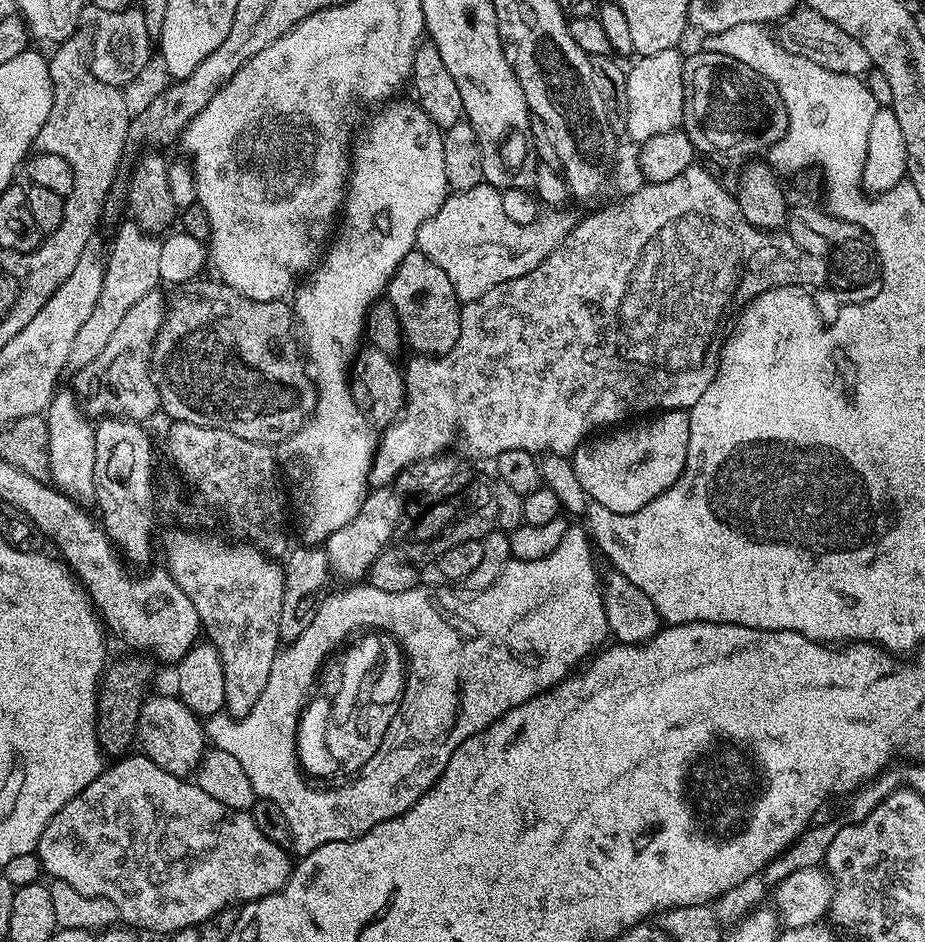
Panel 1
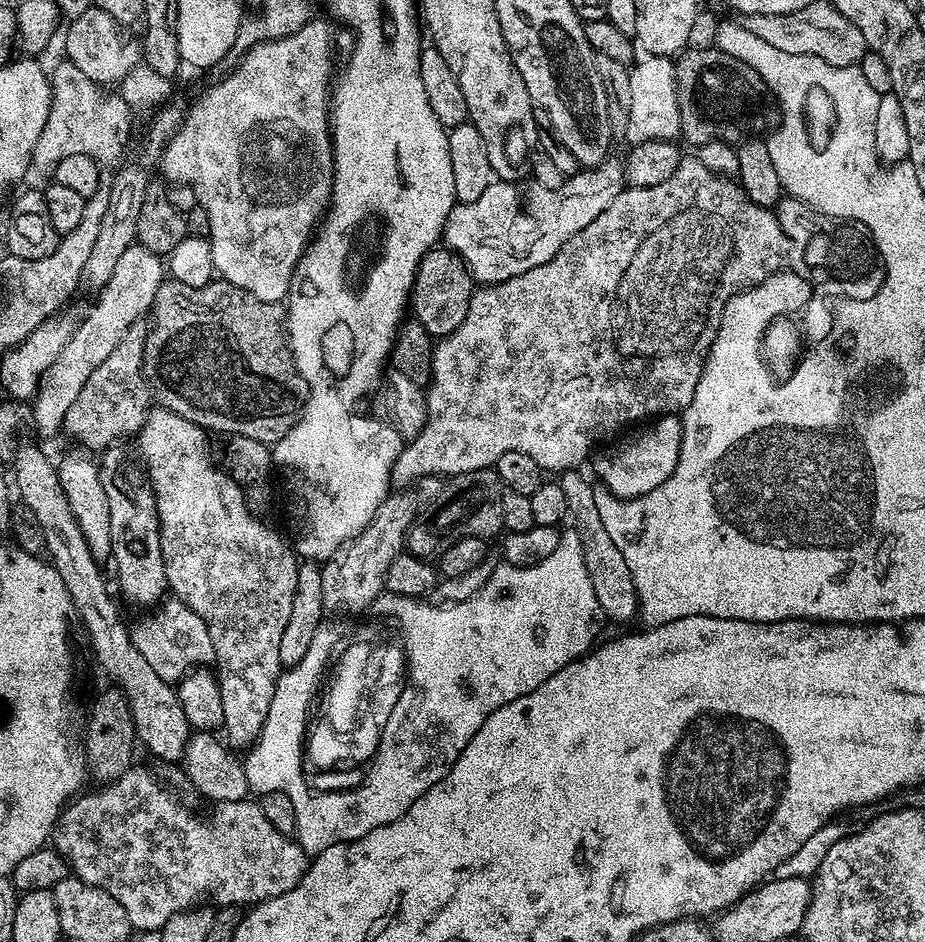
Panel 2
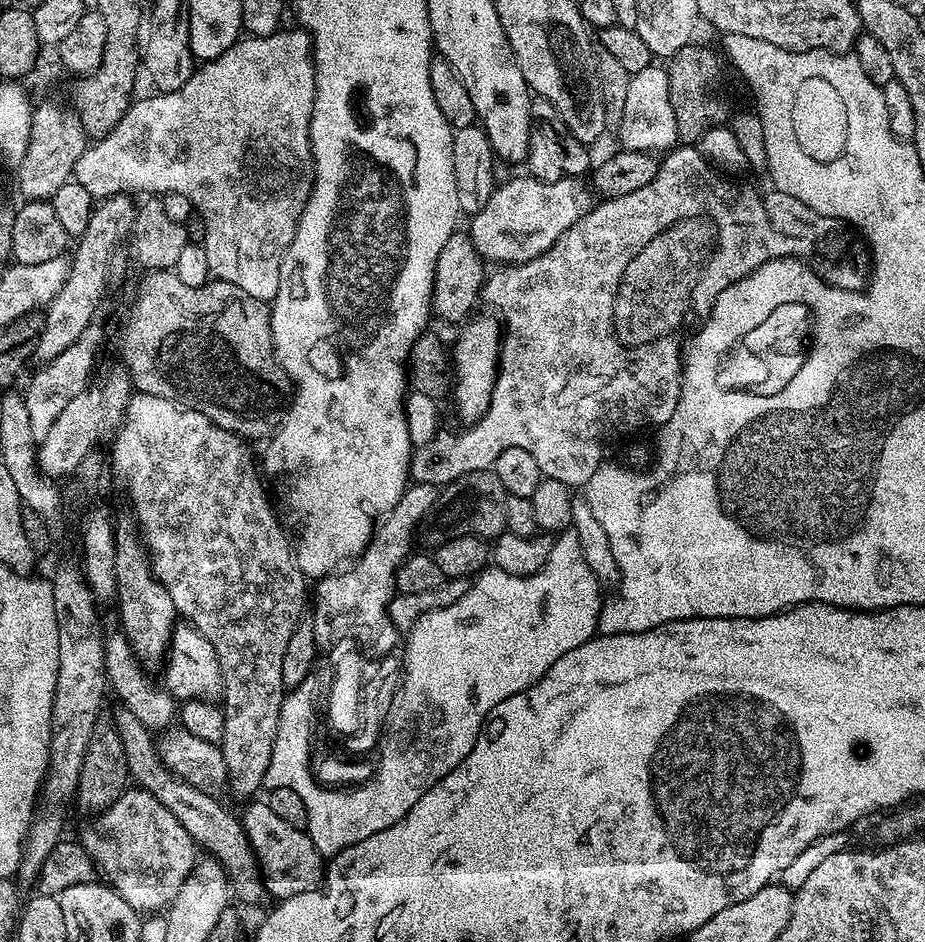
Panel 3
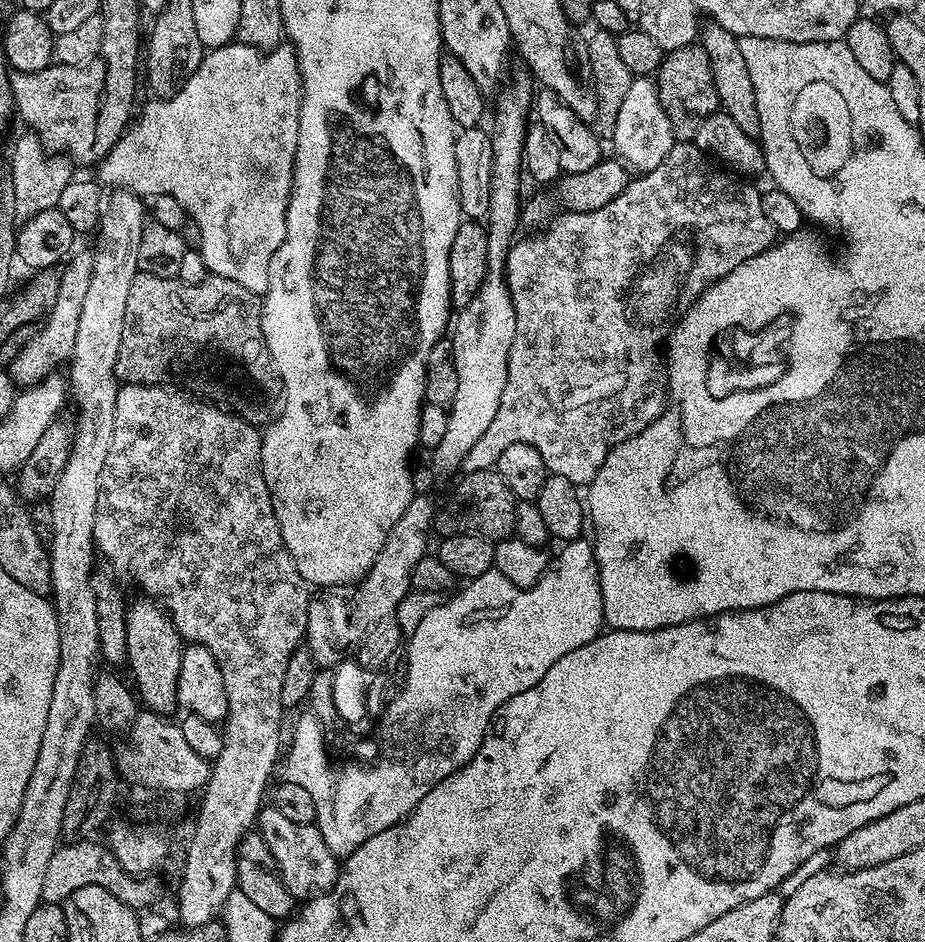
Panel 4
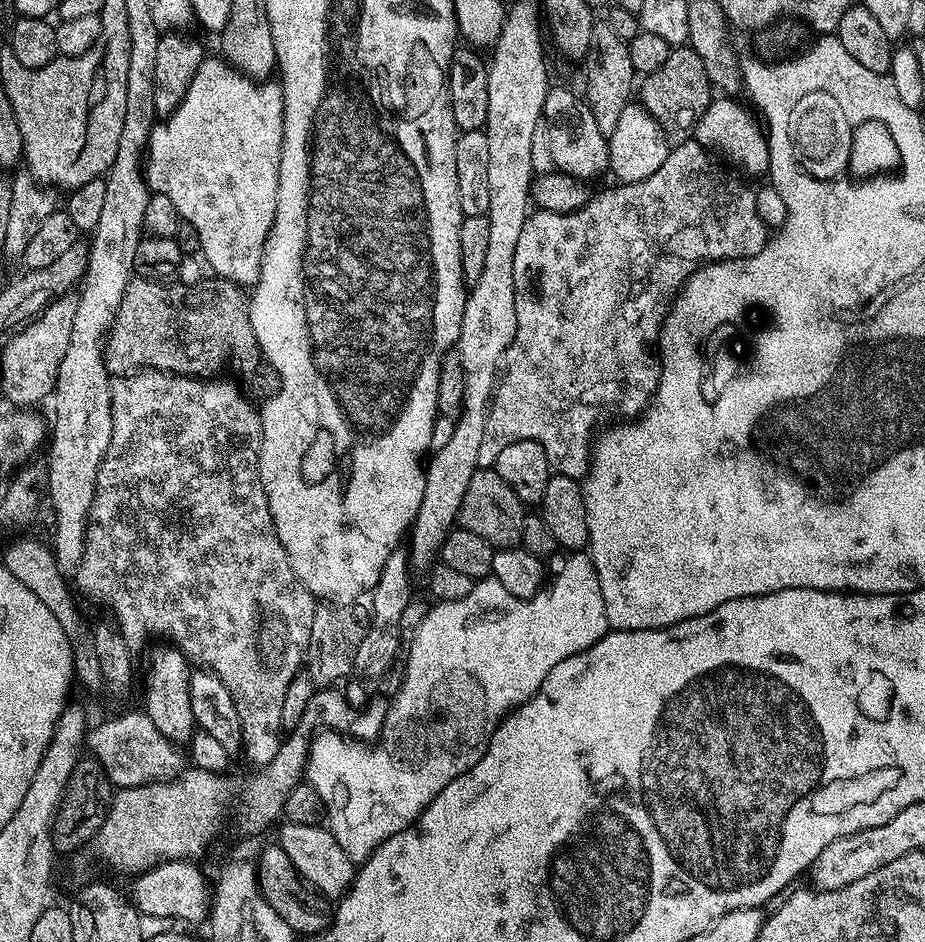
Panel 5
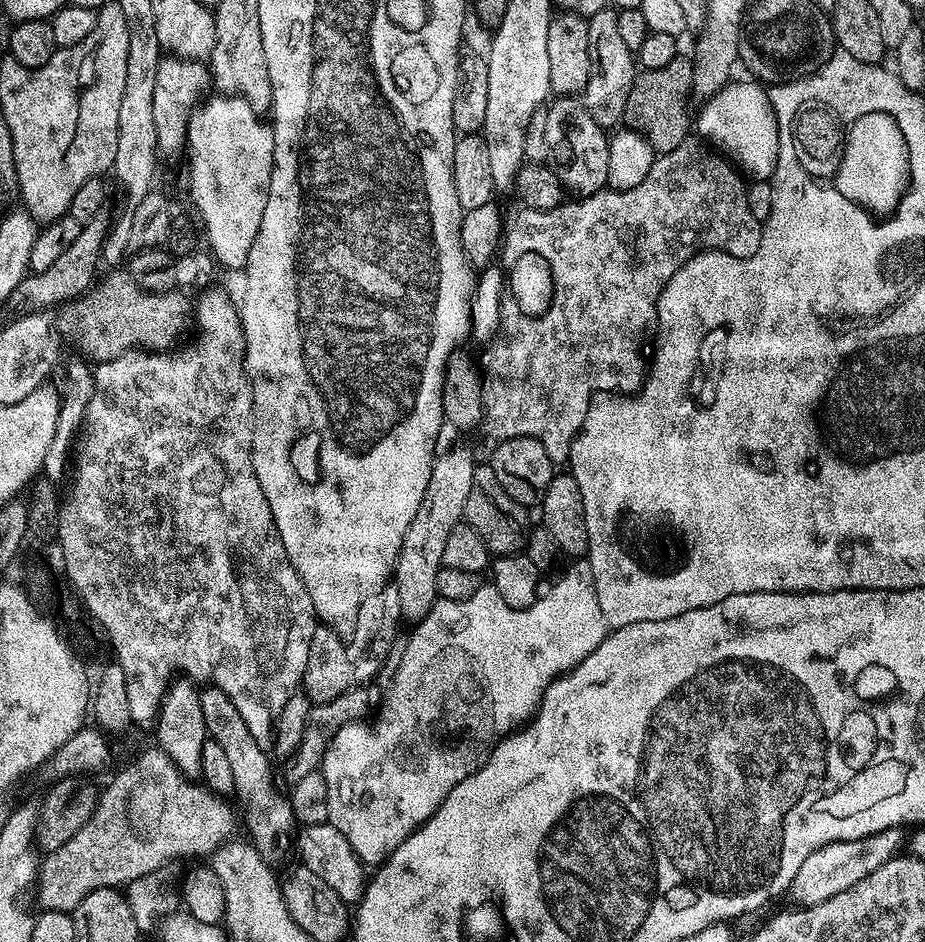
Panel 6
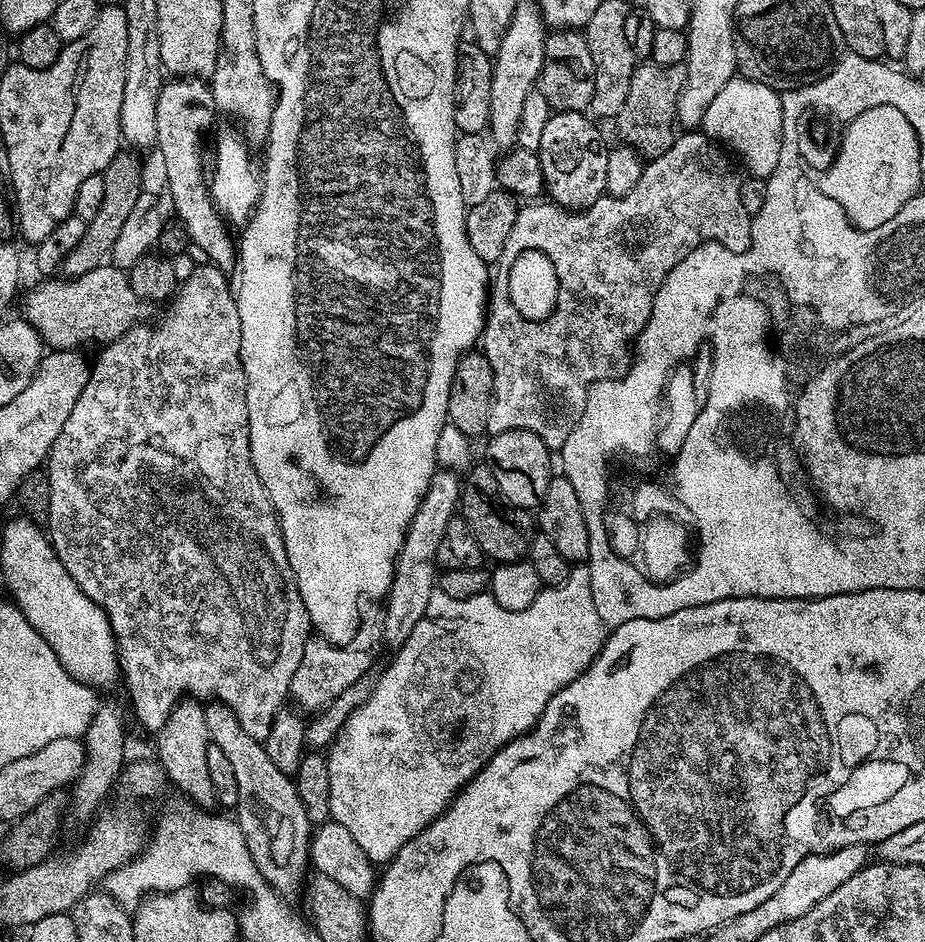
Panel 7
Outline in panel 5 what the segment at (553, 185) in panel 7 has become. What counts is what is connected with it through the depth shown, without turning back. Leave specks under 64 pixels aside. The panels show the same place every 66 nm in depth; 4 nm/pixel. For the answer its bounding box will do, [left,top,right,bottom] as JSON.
[542,87,609,182]

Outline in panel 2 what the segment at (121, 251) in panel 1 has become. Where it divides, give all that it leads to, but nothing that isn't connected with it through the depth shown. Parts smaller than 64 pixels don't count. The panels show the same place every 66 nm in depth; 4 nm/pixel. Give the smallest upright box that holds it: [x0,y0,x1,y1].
[31,243,166,436]

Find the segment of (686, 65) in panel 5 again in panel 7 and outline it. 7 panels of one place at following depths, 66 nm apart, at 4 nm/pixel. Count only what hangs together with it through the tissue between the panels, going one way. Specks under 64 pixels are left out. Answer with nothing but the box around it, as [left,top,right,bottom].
[614,62,685,158]

